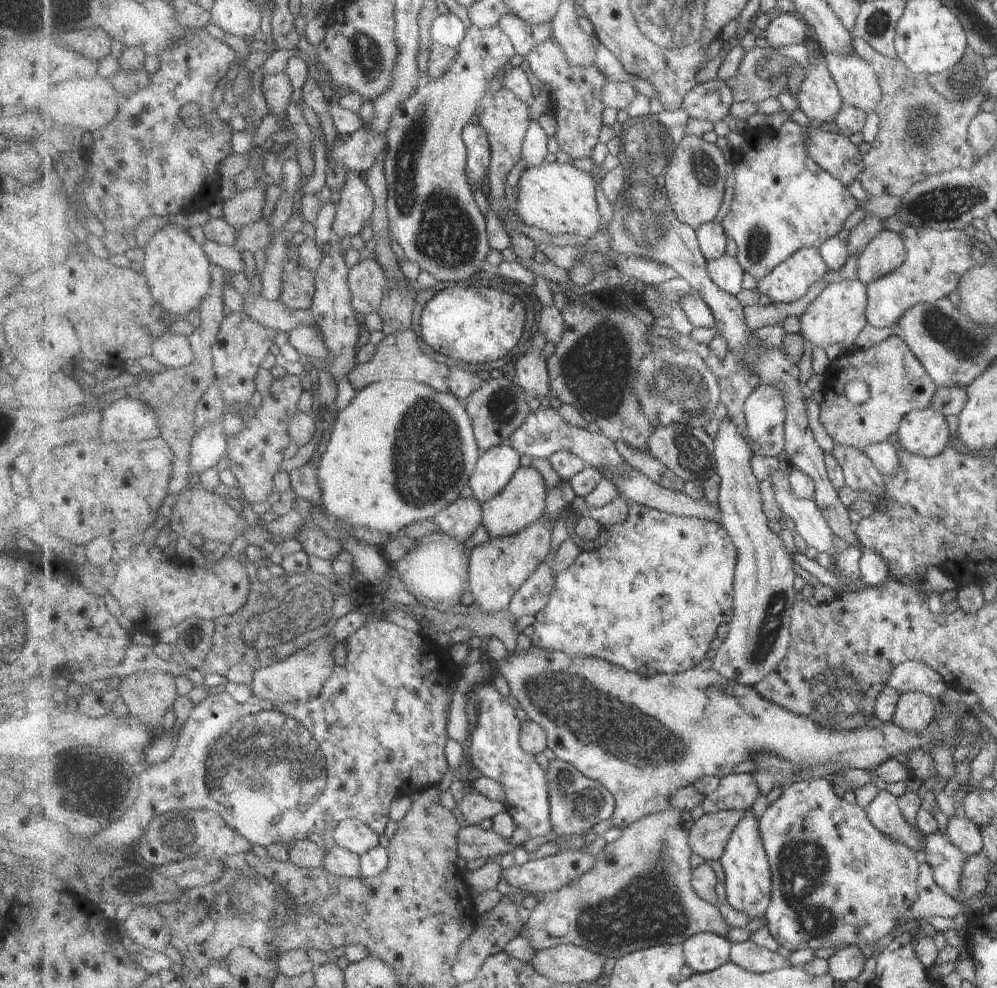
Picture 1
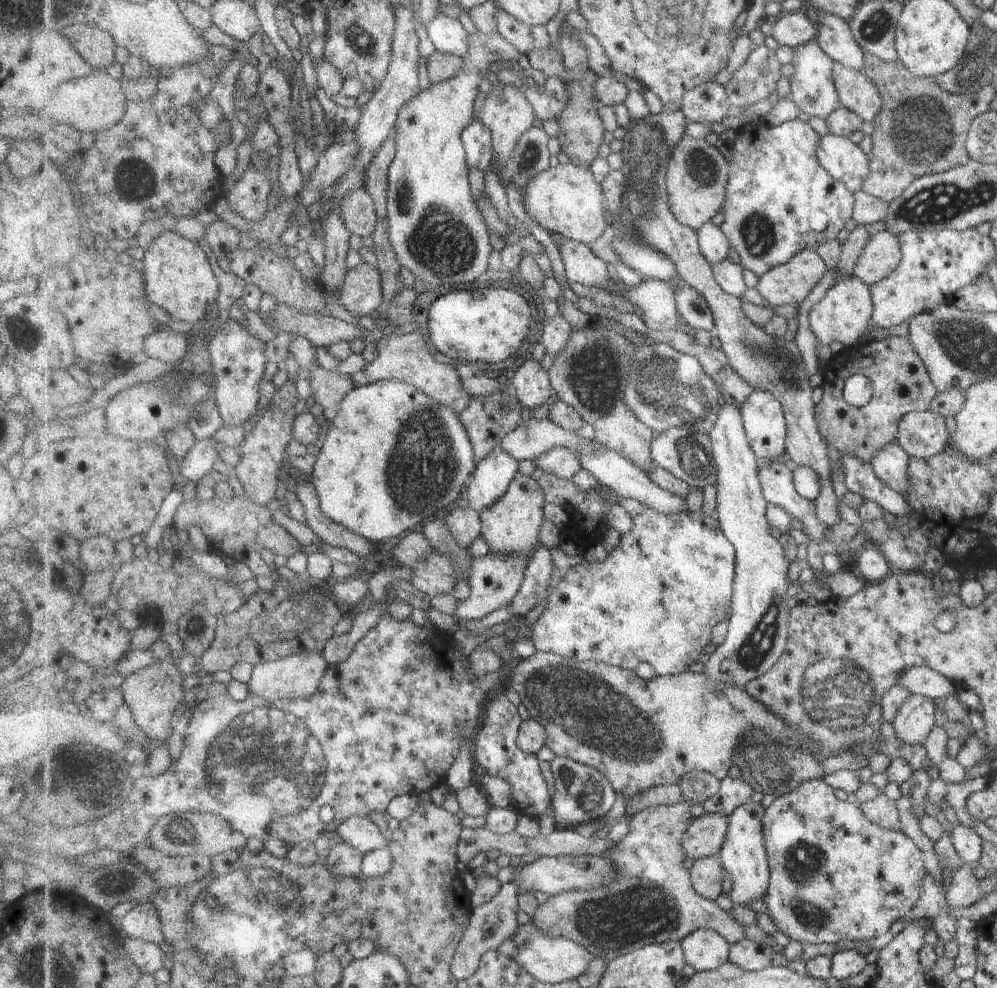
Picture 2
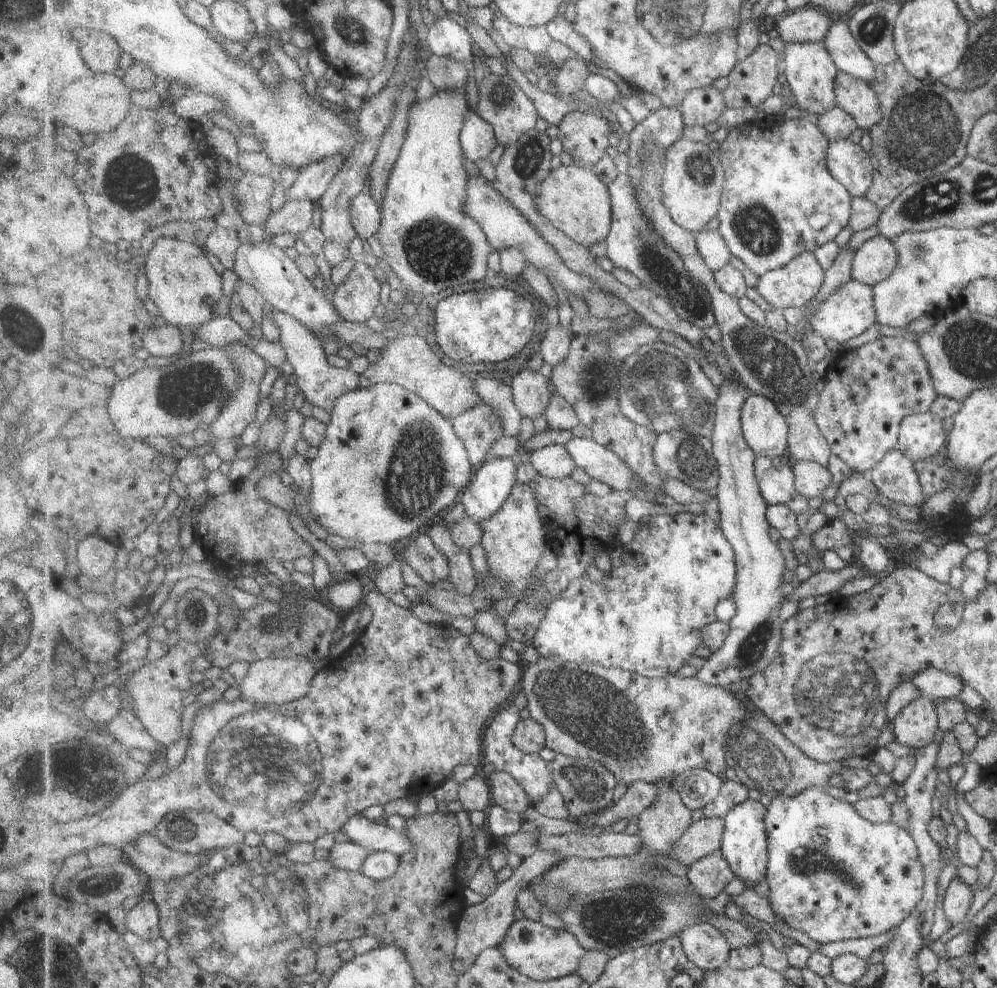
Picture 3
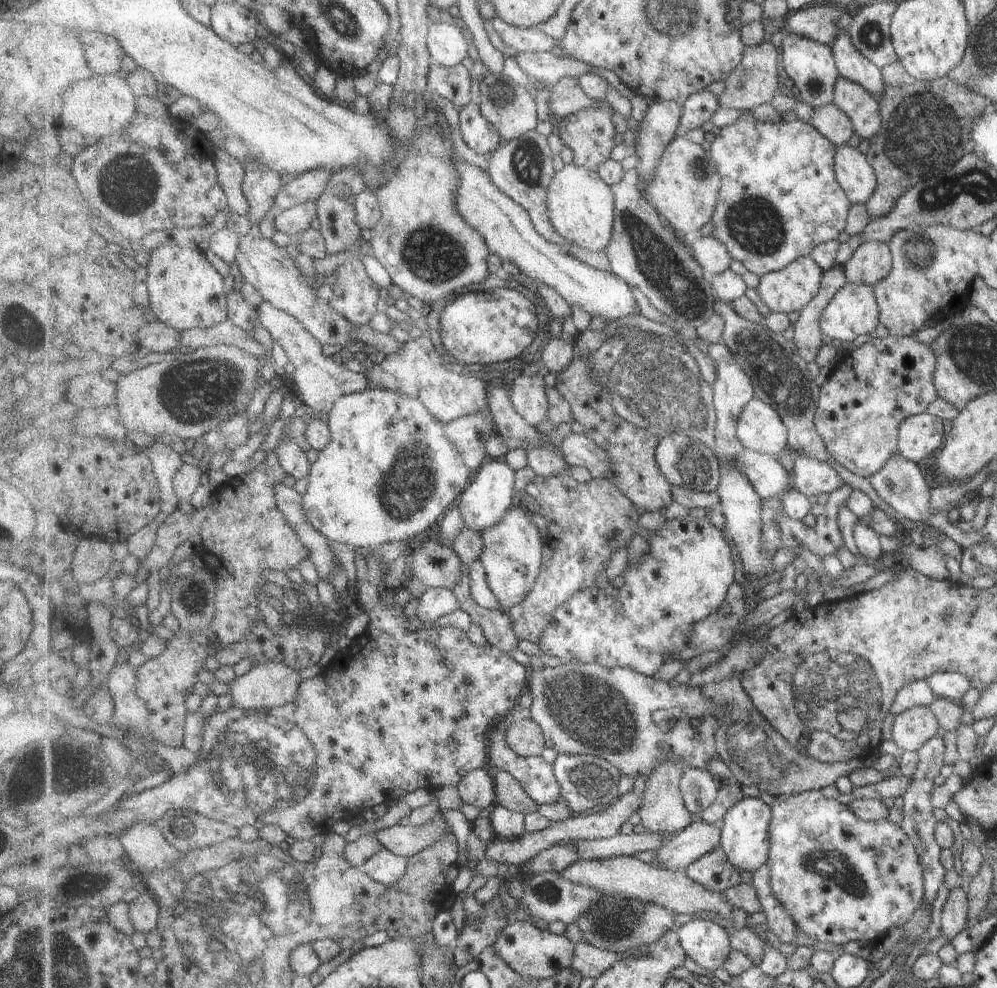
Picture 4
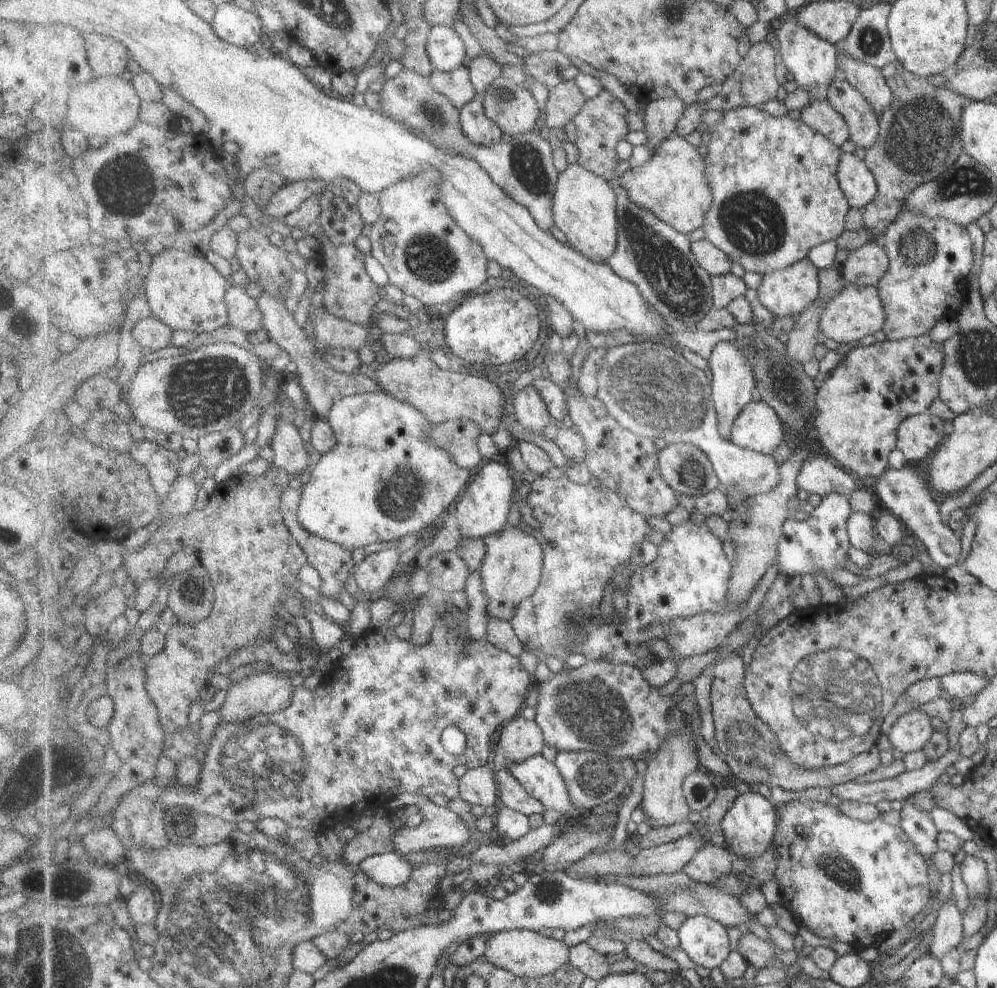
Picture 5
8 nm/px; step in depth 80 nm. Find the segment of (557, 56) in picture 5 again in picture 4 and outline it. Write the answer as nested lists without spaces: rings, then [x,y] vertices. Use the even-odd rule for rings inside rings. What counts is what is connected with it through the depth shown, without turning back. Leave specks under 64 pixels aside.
[[[519,52],[514,60],[532,82],[543,82],[552,90],[564,76],[579,77],[589,72],[591,65],[572,57],[558,58],[551,52]]]

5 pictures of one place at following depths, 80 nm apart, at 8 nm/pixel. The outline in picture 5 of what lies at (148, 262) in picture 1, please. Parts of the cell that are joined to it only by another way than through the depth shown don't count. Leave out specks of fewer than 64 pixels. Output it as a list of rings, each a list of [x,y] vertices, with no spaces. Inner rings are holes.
[[[164,249],[153,256],[147,276],[148,306],[153,316],[173,330],[192,330],[199,336],[228,324],[226,294],[230,280],[226,279],[204,255],[194,255],[179,249]]]

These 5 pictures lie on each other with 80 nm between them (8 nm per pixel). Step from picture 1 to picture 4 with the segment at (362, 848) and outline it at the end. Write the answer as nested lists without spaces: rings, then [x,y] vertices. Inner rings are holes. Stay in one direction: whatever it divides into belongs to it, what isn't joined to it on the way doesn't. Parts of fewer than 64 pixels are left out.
[[[439,814],[436,819],[425,823],[422,827],[394,825],[366,835],[372,834],[373,837],[377,837],[385,850],[409,858],[421,852],[433,841],[444,837],[446,828],[447,824]]]

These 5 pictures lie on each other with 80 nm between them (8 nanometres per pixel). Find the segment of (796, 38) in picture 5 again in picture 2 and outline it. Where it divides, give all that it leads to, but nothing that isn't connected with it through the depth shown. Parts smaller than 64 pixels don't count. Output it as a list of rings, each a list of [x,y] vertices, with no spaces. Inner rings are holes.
[[[813,40],[806,45],[798,47],[795,51],[795,58],[791,64],[795,72],[791,76],[790,95],[791,99],[804,113],[810,117],[816,116],[826,120],[828,116],[837,109],[837,95],[835,83],[833,82],[833,59],[821,48],[820,43]]]

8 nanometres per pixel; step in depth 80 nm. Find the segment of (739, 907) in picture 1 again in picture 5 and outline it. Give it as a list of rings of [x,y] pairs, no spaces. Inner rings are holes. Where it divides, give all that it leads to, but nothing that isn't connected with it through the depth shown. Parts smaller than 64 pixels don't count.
[[[749,792],[740,795],[718,828],[724,833],[724,842],[735,859],[760,859],[773,846],[778,826],[777,809],[772,800]]]

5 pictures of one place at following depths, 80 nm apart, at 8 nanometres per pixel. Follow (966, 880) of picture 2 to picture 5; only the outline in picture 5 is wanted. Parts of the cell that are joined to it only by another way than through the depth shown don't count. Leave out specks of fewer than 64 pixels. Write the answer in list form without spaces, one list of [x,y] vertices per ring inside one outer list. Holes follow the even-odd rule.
[[[952,894],[936,907],[937,917],[930,931],[933,937],[927,952],[939,961],[949,949],[957,948],[962,939],[962,913],[955,907]]]

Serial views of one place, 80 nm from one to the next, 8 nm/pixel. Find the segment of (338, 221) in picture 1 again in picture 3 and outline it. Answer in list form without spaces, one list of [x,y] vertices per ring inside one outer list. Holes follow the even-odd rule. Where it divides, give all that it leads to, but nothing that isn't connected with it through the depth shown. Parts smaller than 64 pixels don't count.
[[[369,191],[357,195],[352,200],[352,225],[363,240],[376,237],[382,227],[382,208]]]

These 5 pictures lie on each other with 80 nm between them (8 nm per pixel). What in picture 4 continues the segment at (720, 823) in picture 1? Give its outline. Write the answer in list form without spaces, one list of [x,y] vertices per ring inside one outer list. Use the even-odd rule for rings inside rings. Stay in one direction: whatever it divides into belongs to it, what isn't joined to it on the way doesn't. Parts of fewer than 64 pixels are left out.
[[[702,820],[692,823],[676,837],[667,840],[657,852],[658,866],[685,871],[696,860],[719,848],[722,841],[720,824]]]

